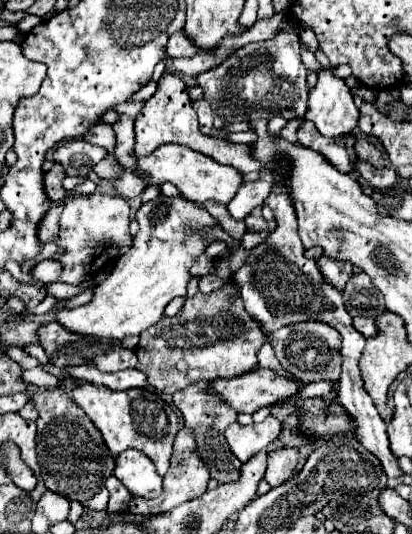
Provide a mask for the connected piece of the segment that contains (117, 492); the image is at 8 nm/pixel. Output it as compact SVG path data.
M111 475L109 479L107 479L107 483L105 483L105 487L109 489L109 513L115 513L115 511L127 511L127 503L129 503L129 497L131 497L131 493L127 491L127 487L115 477L115 475Z

